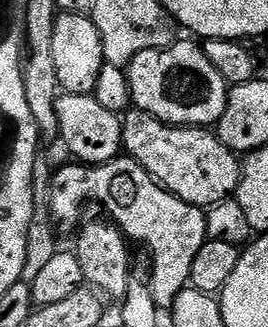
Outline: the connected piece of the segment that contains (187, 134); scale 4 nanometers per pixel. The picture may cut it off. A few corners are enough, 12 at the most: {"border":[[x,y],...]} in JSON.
{"border":[[136,108],[124,153],[180,203],[236,193],[240,159],[212,131]]}

